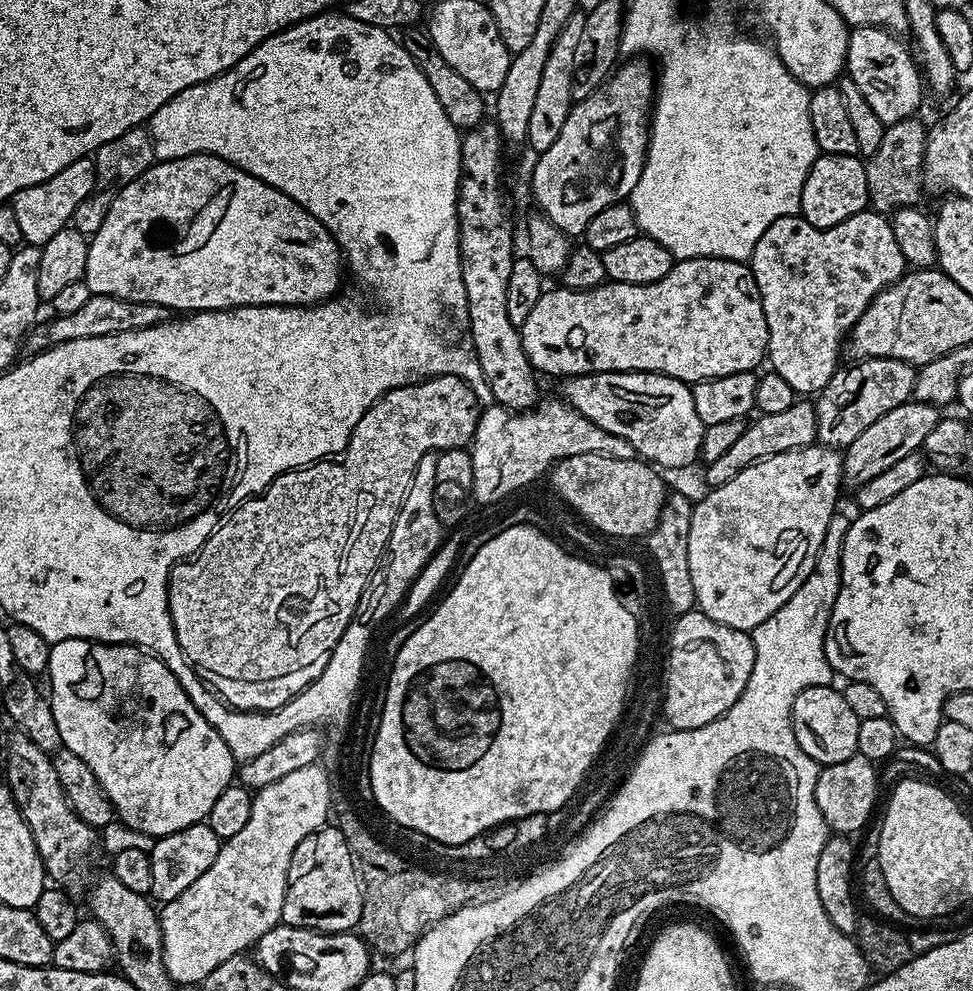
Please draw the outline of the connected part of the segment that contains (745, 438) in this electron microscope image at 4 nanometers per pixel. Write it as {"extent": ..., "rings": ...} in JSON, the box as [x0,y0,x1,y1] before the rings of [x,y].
{"extent":[703,398,817,489],"rings":[[[798,398],[787,410],[782,410],[778,414],[760,414],[757,417],[753,424],[745,423],[741,436],[717,460],[710,462],[703,469],[704,480],[708,483],[709,489],[730,482],[734,474],[746,470],[746,466],[754,462],[765,460],[774,454],[786,454],[786,450],[809,448],[811,444],[817,443],[816,405],[811,399]]]}

